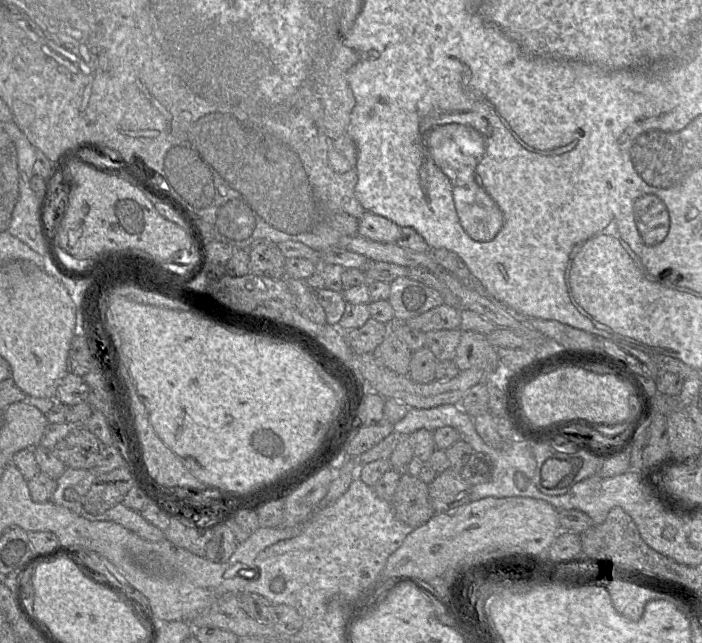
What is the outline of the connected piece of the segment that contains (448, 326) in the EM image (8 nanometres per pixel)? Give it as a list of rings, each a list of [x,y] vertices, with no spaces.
[[[443,304],[405,321],[411,329],[421,332],[457,330],[461,324],[460,310]]]

